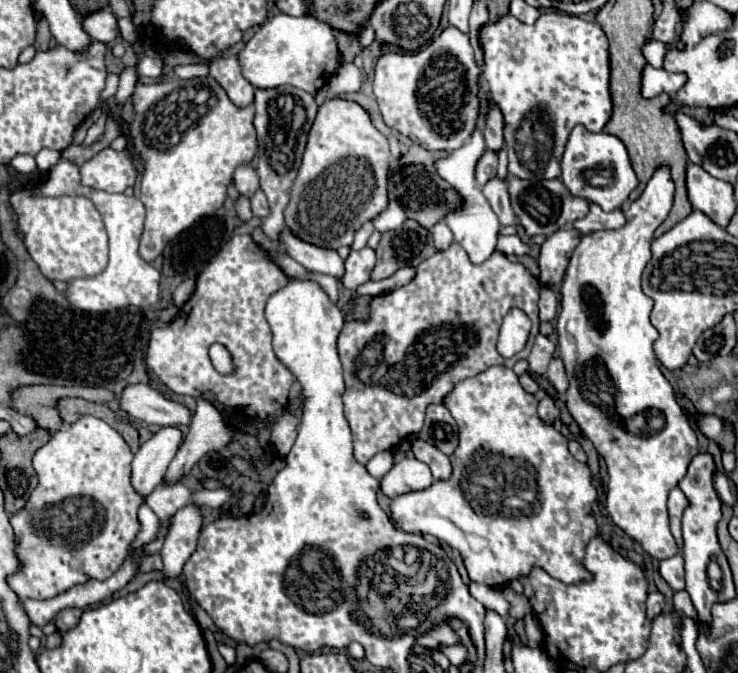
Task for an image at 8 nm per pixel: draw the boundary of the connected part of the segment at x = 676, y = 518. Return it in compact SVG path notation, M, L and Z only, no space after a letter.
M673 488L669 492L669 522L671 522L671 532L677 540L677 548L681 550L683 546L683 536L681 536L681 516L683 516L683 510L687 508L687 498L685 494L679 490L679 488Z

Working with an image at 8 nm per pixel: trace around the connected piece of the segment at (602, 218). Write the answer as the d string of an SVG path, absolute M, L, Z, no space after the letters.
M591 204L589 214L573 222L573 226L581 234L589 234L589 232L595 232L595 230L617 230L623 224L625 224L625 216L623 216L621 210L603 212L597 204Z

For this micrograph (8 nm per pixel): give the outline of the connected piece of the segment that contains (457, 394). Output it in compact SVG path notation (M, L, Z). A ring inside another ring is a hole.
M493 366L483 376L477 374L457 382L443 404L459 426L459 446L451 456L453 474L447 480L435 480L425 490L407 492L397 496L395 502L391 500L397 526L405 532L433 534L437 540L455 546L461 552L469 578L491 588L503 588L513 580L529 578L535 566L565 584L591 582L593 574L583 564L585 548L597 534L597 524L591 516L591 504L597 498L591 486L591 470L571 456L567 438L553 424L539 418L537 398L523 390L511 368ZM479 458L487 460L477 464L475 460Z

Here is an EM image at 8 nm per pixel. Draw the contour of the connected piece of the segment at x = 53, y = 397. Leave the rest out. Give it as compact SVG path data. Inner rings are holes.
M21 386L13 392L11 406L25 416L31 416L37 420L39 428L45 430L59 430L65 426L61 414L59 414L59 400L63 398L85 398L89 402L111 402L115 400L115 394L107 388L89 388L89 386Z

